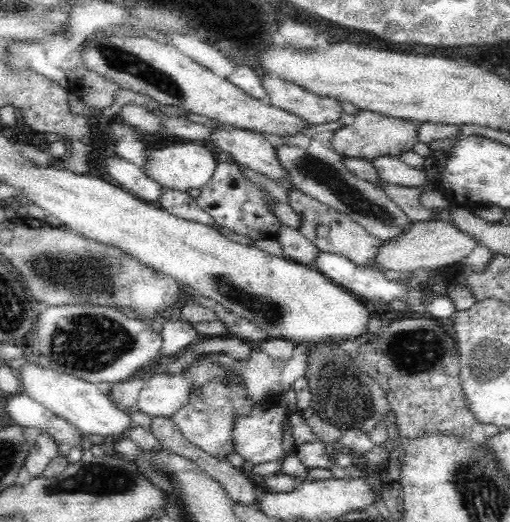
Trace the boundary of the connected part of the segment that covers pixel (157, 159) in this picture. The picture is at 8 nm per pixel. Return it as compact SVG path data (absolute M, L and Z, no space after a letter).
M185 141L171 147L161 147L151 150L143 166L143 172L148 178L156 181L161 188L186 192L190 188L204 186L213 175L217 165L217 156L205 143Z

